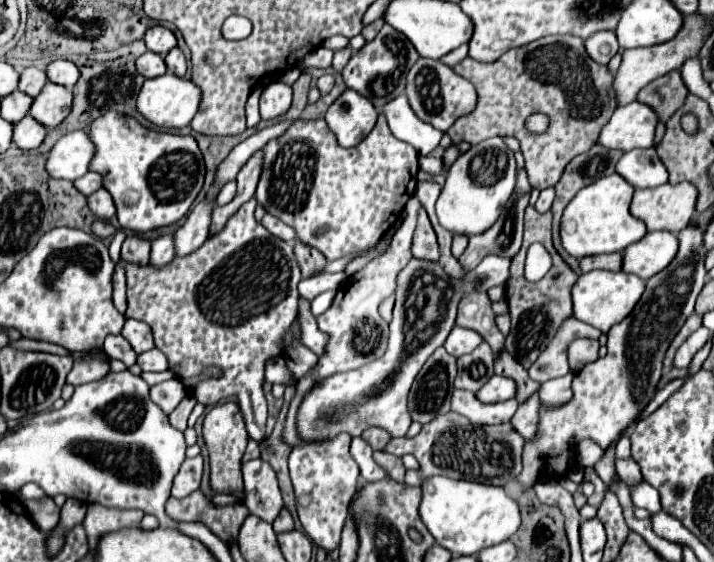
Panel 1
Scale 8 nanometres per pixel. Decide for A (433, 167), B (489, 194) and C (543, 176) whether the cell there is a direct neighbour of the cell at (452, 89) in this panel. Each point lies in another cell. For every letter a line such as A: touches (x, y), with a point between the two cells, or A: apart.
A: apart
B: apart
C: touches (475, 93)

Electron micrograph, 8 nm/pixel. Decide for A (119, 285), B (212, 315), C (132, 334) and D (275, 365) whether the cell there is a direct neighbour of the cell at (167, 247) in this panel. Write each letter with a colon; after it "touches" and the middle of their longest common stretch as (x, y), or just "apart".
A: apart
B: touches (161, 265)
C: apart
D: apart

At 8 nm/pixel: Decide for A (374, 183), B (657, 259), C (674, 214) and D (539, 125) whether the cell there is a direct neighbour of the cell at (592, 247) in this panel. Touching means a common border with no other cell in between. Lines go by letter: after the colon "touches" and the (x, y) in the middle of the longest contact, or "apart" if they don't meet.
A: apart
B: touches (635, 242)
C: touches (634, 215)
D: apart

